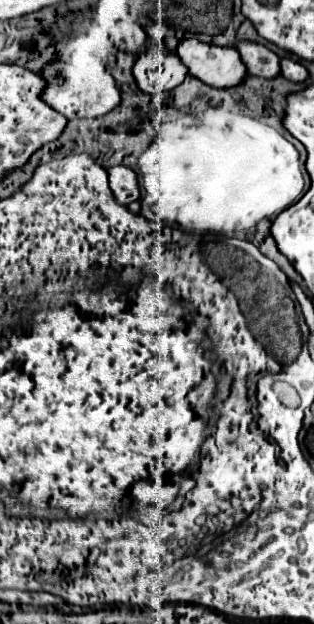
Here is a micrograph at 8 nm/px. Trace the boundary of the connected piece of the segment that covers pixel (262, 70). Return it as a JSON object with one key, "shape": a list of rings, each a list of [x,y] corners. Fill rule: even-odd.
{"shape":[[[242,41],[236,45],[246,69],[256,77],[278,77],[280,75],[280,59],[264,45]]]}

